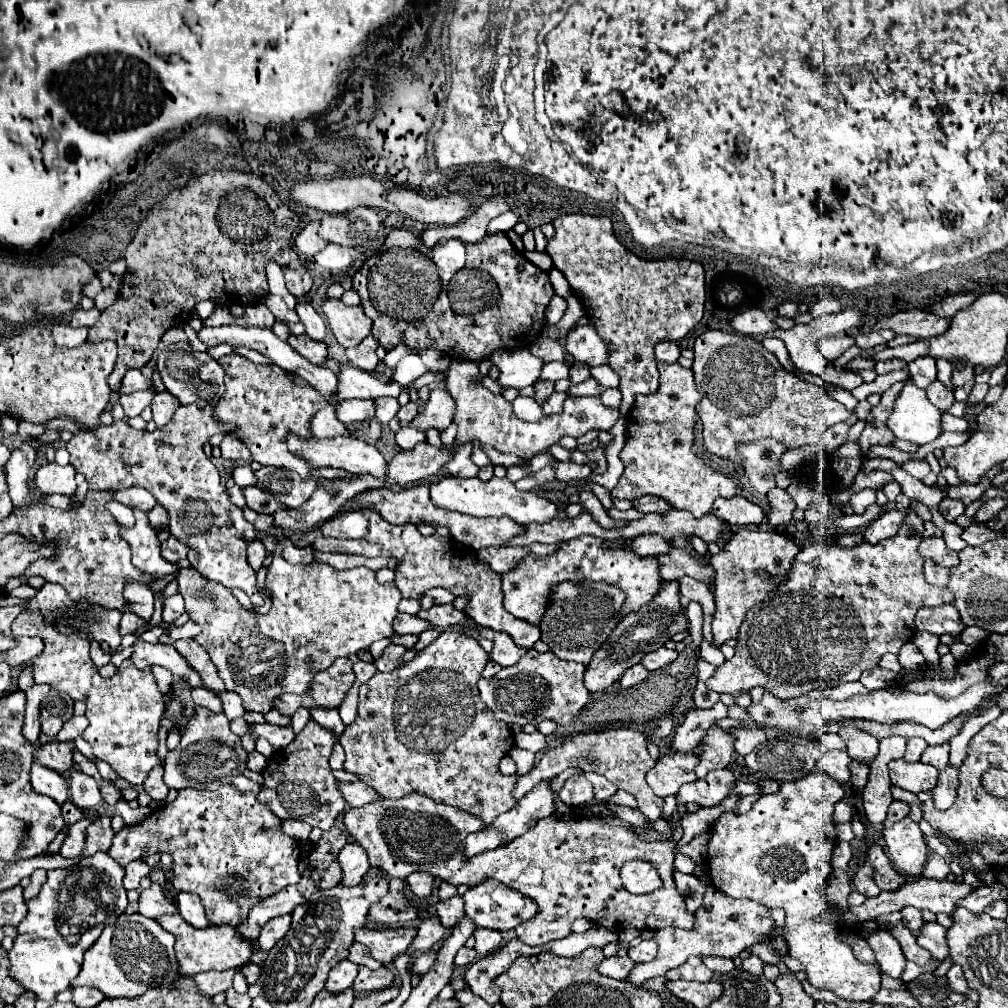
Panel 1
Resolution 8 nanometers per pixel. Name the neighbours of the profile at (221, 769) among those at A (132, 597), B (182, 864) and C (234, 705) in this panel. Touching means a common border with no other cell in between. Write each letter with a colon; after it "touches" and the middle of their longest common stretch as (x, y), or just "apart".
A: apart
B: touches (223, 783)
C: touches (225, 715)

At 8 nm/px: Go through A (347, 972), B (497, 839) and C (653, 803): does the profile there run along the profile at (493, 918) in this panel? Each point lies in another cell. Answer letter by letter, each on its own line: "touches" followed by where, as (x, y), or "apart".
A: apart
B: apart
C: apart

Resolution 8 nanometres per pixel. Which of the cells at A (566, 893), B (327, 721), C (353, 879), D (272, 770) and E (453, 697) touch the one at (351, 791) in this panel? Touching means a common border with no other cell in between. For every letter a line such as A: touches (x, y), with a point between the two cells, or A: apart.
A: touches (364, 804)
B: apart
C: apart
D: touches (341, 795)
E: touches (371, 787)

